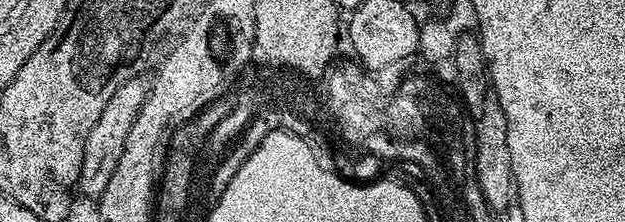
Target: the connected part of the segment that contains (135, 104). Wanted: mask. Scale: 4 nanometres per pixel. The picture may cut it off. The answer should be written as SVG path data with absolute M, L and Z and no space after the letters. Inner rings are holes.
M138 75L123 83L123 87L119 87L119 91L115 91L115 95L107 99L107 107L103 107L95 127L91 127L91 135L87 135L79 189L93 199L100 198L102 191L107 187L107 182L111 180L111 175L115 172L115 166L123 156L123 147L127 147L127 135L131 135L131 123L135 123L150 91L145 79L144 76Z

